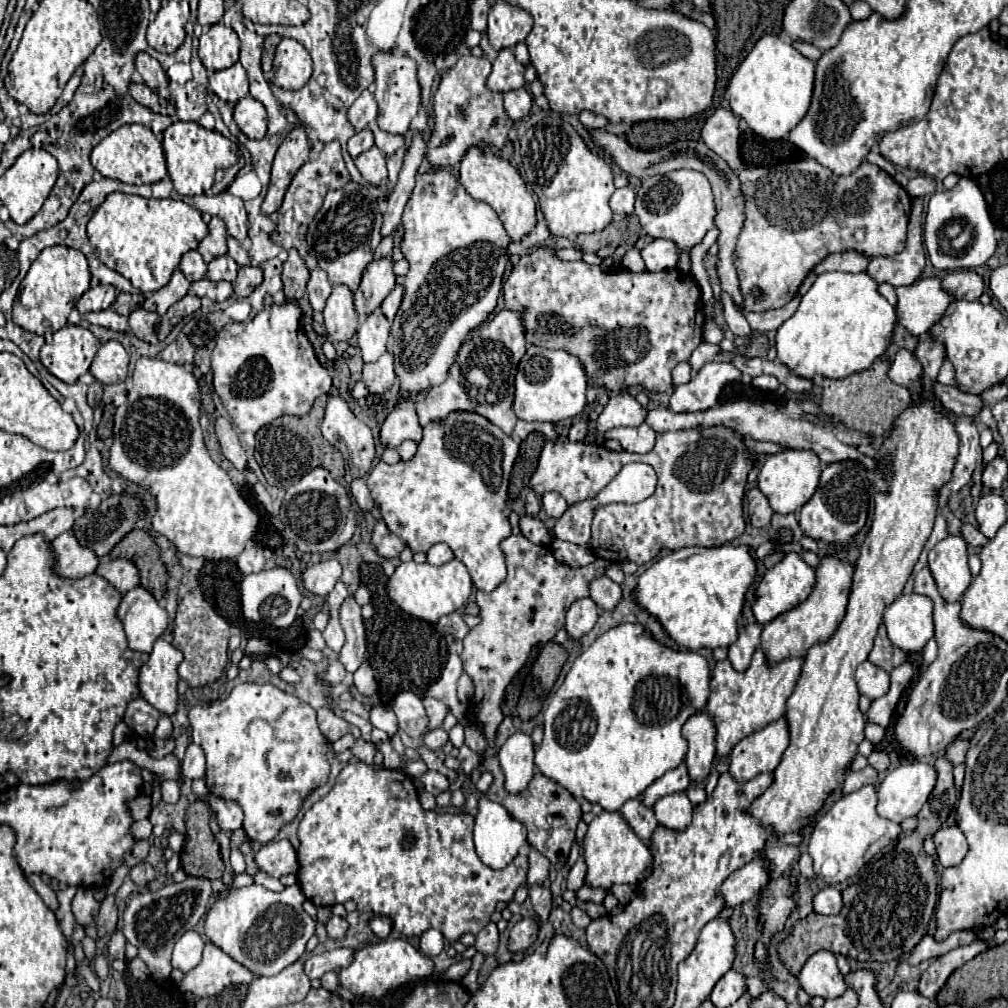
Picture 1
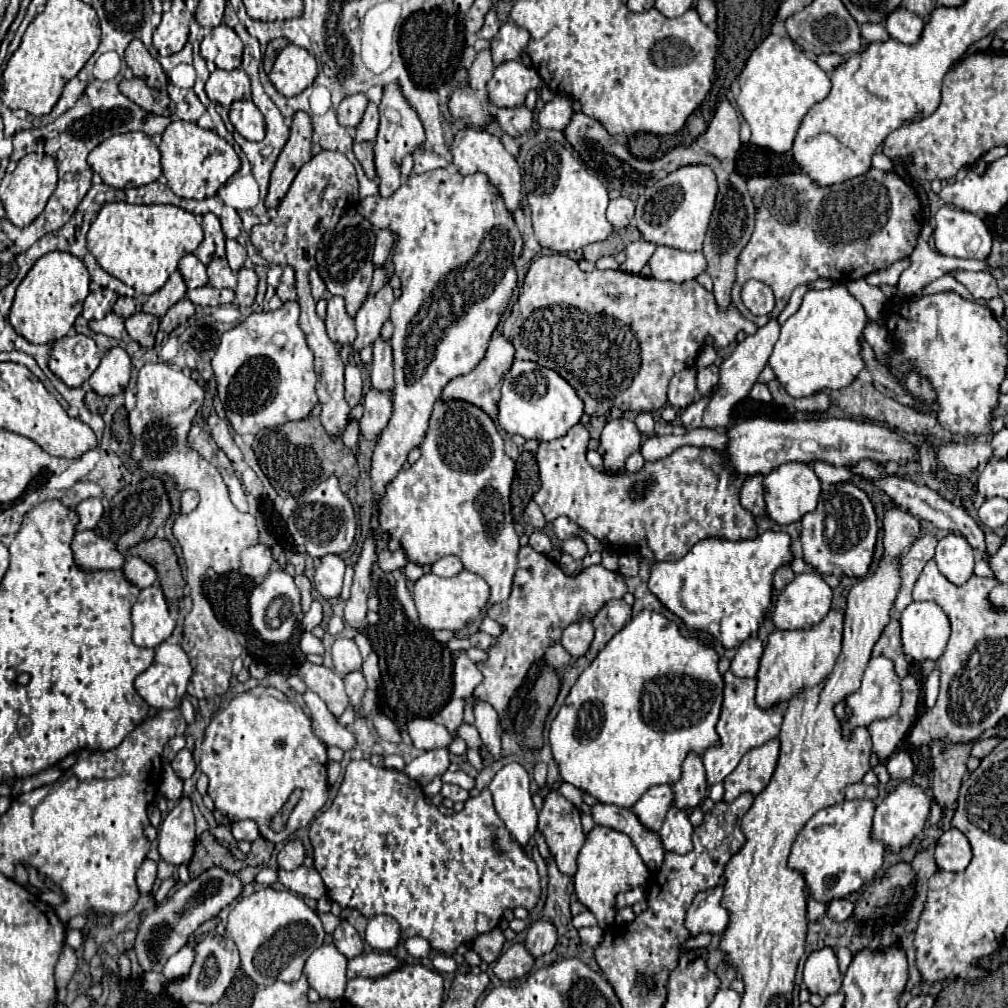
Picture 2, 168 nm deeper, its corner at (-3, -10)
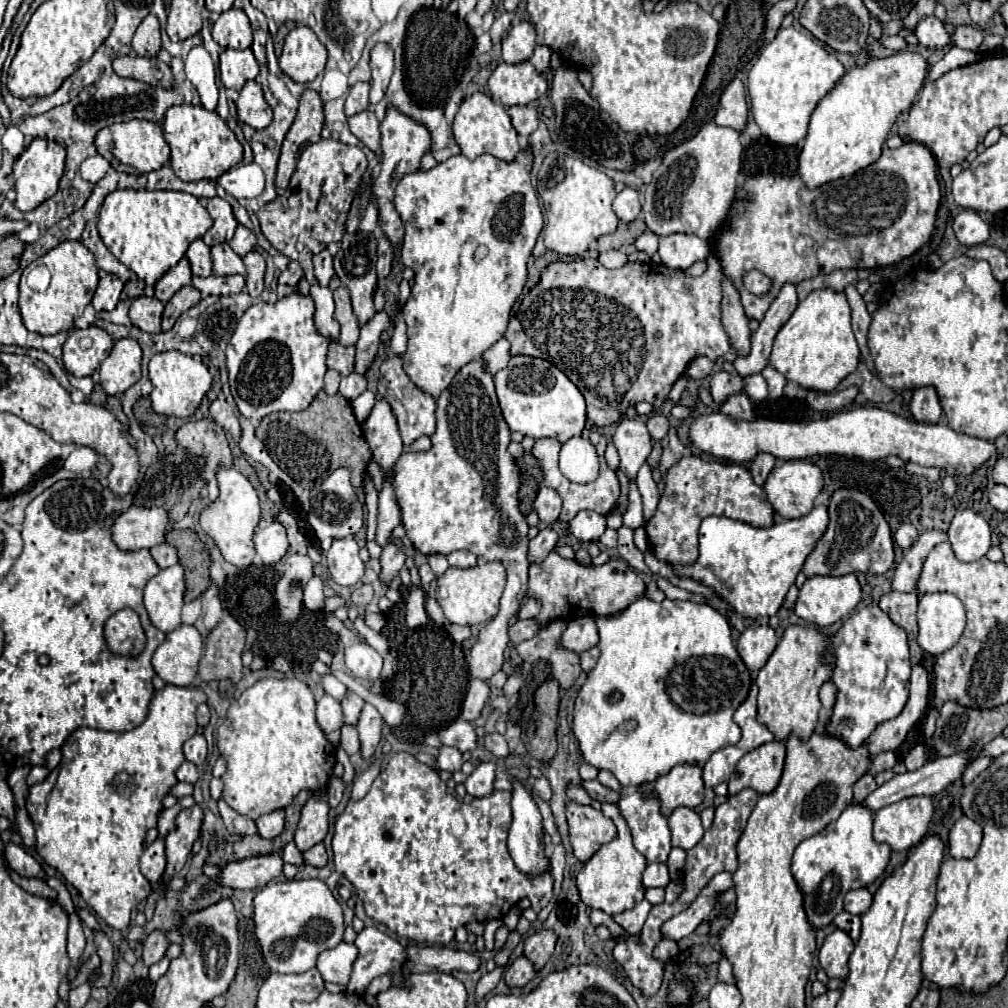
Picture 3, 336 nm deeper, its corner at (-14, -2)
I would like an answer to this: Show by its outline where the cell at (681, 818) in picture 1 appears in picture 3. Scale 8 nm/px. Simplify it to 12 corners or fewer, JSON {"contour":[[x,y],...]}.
{"contour":[[671,813],[671,845],[693,849],[703,837],[699,813]]}

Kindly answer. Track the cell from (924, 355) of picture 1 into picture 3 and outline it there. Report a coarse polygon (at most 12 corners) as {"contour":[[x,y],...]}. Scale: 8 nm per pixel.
{"contour":[[933,387],[913,391],[909,411],[919,423],[941,419]]}

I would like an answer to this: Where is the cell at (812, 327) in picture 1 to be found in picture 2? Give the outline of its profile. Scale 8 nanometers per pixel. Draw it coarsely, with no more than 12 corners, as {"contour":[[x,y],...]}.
{"contour":[[846,283],[808,291],[768,365],[792,397],[864,369]]}

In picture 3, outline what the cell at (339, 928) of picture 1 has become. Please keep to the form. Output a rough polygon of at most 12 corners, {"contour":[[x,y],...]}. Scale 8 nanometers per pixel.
{"contour":[[365,927],[353,943],[349,993],[365,993],[375,977],[399,973],[405,945],[377,927]]}

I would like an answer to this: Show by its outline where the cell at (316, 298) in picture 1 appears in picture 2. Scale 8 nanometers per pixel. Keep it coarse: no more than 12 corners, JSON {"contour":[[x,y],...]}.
{"contour":[[316,269],[310,271],[314,301],[328,299],[328,289]]}

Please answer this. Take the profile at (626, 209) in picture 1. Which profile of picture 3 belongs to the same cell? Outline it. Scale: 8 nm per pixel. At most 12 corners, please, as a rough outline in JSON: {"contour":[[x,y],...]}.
{"contour":[[625,187],[613,201],[615,215],[629,223],[641,215],[639,193]]}

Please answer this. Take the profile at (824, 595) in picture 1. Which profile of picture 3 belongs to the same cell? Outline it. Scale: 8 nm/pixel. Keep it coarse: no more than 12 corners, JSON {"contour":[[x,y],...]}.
{"contour":[[791,625],[759,669],[757,719],[775,741],[819,723],[829,635]]}

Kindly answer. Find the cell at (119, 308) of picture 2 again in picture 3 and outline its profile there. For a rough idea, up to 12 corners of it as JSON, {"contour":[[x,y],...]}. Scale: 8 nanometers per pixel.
{"contour":[[141,280],[128,281],[124,286],[125,295],[135,298],[144,294],[145,283]]}

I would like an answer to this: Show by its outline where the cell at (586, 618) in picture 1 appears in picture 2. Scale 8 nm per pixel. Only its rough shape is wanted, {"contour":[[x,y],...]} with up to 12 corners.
{"contour":[[590,619],[568,625],[562,633],[564,649],[586,655],[594,639]]}

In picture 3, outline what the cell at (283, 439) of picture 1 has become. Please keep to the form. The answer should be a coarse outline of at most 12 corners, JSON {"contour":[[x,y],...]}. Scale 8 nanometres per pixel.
{"contour":[[349,401],[263,417],[255,437],[305,489],[339,467],[357,491],[371,453]]}

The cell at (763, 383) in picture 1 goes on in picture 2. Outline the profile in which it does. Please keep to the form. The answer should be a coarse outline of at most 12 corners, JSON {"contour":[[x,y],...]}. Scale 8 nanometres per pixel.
{"contour":[[760,381],[752,387],[750,397],[770,403],[768,387]]}

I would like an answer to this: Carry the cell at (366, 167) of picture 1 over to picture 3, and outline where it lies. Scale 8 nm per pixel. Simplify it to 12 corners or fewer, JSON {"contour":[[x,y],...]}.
{"contour":[[373,111],[349,117],[351,133],[371,151],[379,147],[379,121]]}

